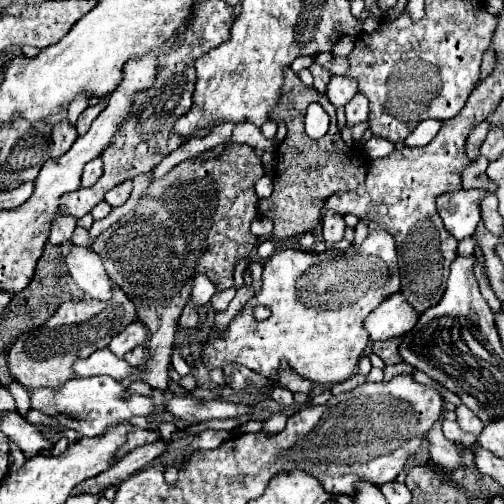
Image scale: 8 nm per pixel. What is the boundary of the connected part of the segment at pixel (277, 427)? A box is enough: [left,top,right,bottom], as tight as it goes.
[264,414,286,434]

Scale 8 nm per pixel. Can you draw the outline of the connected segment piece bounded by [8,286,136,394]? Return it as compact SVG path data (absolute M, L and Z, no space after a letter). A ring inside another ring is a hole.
M116 286L112 288L110 300L66 300L40 330L32 330L30 334L20 336L16 344L12 344L8 352L10 376L16 378L30 394L36 388L60 388L64 380L72 380L72 376L76 376L72 372L72 364L76 360L84 360L92 352L108 346L110 340L134 320L136 304L132 304L124 290Z

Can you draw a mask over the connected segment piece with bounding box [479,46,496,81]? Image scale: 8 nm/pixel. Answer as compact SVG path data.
M490 46L483 54L479 81L485 79L492 72L495 61L494 49Z

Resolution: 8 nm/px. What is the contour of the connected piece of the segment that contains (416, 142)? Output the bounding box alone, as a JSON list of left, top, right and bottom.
[404,120,440,146]

